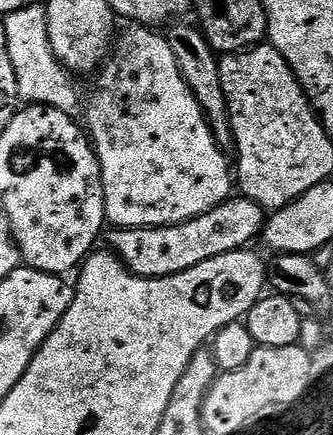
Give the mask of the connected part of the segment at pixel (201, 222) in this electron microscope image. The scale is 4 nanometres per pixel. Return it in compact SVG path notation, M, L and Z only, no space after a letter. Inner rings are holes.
M233 195L210 212L184 221L183 224L163 228L113 229L109 235L106 234L105 240L126 268L137 277L163 278L189 270L215 255L229 254L236 249L252 246L252 241L264 234L266 220L266 210L261 206L246 197Z

